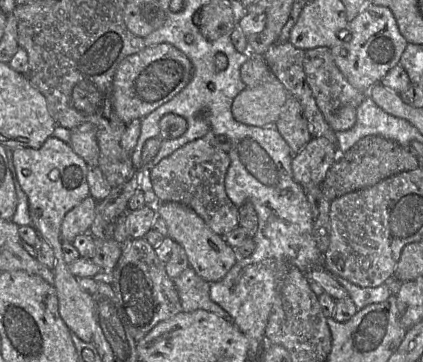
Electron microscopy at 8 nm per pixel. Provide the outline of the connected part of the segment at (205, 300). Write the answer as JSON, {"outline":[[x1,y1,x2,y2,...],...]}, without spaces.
{"outline":[[190,266,173,279,173,283,179,296,182,312,200,309,232,321,228,313,211,300,210,283,199,277]]}

